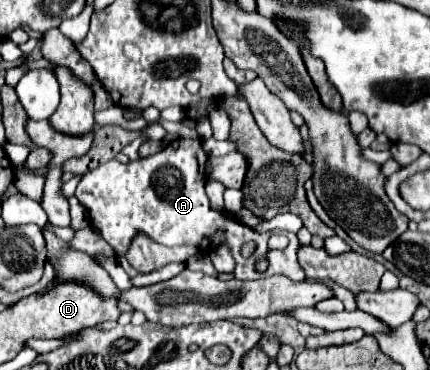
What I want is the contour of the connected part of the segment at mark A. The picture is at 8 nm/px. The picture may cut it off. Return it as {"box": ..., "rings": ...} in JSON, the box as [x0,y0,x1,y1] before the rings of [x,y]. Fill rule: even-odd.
{"box":[76,139,304,281],"rings":[[[178,139],[168,143],[162,151],[140,157],[136,161],[120,163],[116,159],[96,167],[94,171],[86,173],[76,187],[76,197],[86,207],[90,225],[96,227],[104,241],[114,249],[128,249],[132,243],[132,229],[134,235],[148,235],[160,245],[174,247],[174,245],[196,245],[200,247],[206,237],[210,237],[210,249],[218,245],[228,245],[232,255],[236,257],[236,279],[258,279],[268,275],[286,275],[292,281],[304,281],[304,269],[298,263],[298,249],[300,241],[296,233],[284,233],[290,243],[286,249],[268,249],[270,233],[254,233],[250,227],[242,225],[240,221],[228,219],[224,213],[214,211],[206,197],[206,173],[200,163],[200,157],[208,157],[202,139]],[[246,241],[254,241],[256,249],[250,257],[242,255],[242,245]],[[268,255],[270,267],[266,273],[258,273],[254,263],[258,257]]]}

